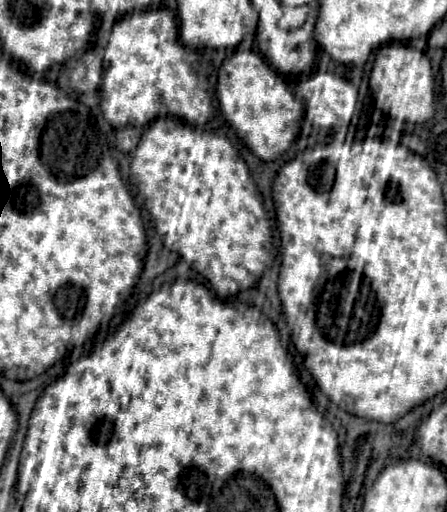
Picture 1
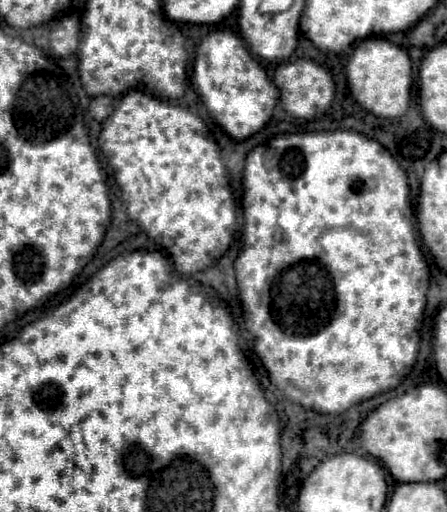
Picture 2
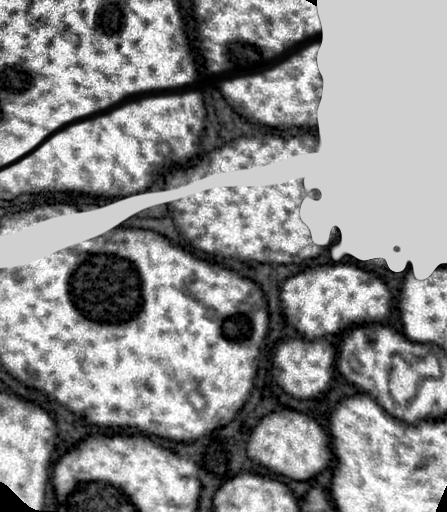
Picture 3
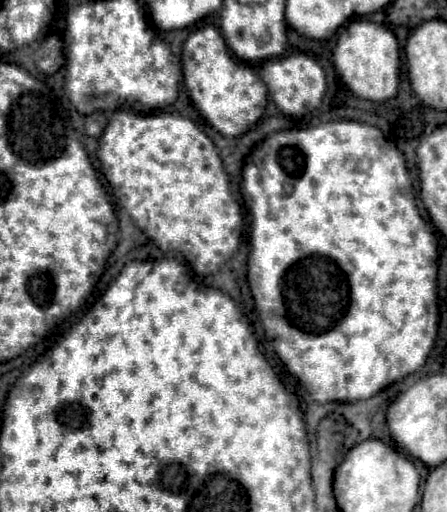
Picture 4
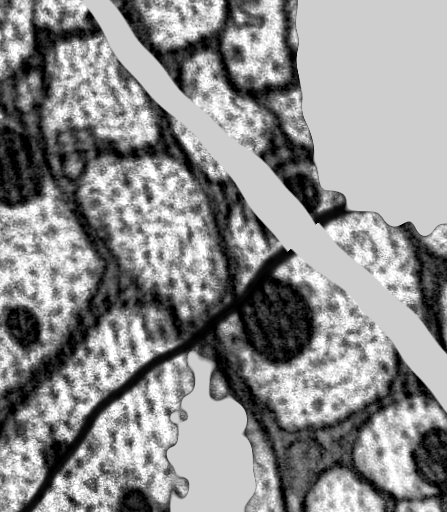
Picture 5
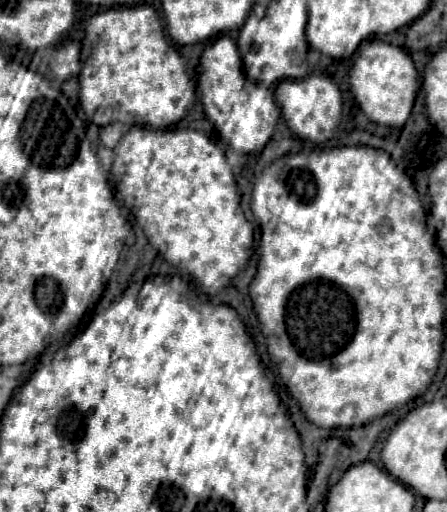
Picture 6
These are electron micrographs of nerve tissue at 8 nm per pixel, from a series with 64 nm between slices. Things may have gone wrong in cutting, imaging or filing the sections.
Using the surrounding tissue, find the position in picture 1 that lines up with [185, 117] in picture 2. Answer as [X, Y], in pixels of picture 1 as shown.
[213, 141]

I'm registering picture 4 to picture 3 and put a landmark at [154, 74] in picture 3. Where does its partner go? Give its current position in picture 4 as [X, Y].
[101, 354]

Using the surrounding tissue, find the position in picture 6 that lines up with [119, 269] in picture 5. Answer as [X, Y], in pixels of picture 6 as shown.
[143, 241]

